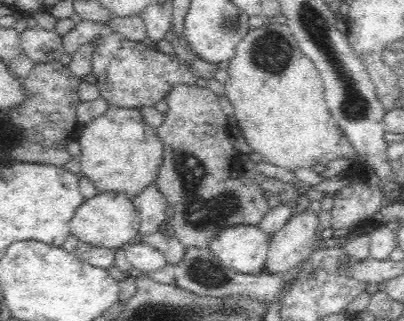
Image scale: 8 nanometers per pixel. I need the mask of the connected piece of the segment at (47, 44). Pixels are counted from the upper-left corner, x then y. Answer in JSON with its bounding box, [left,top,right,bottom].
[19,26,65,66]

